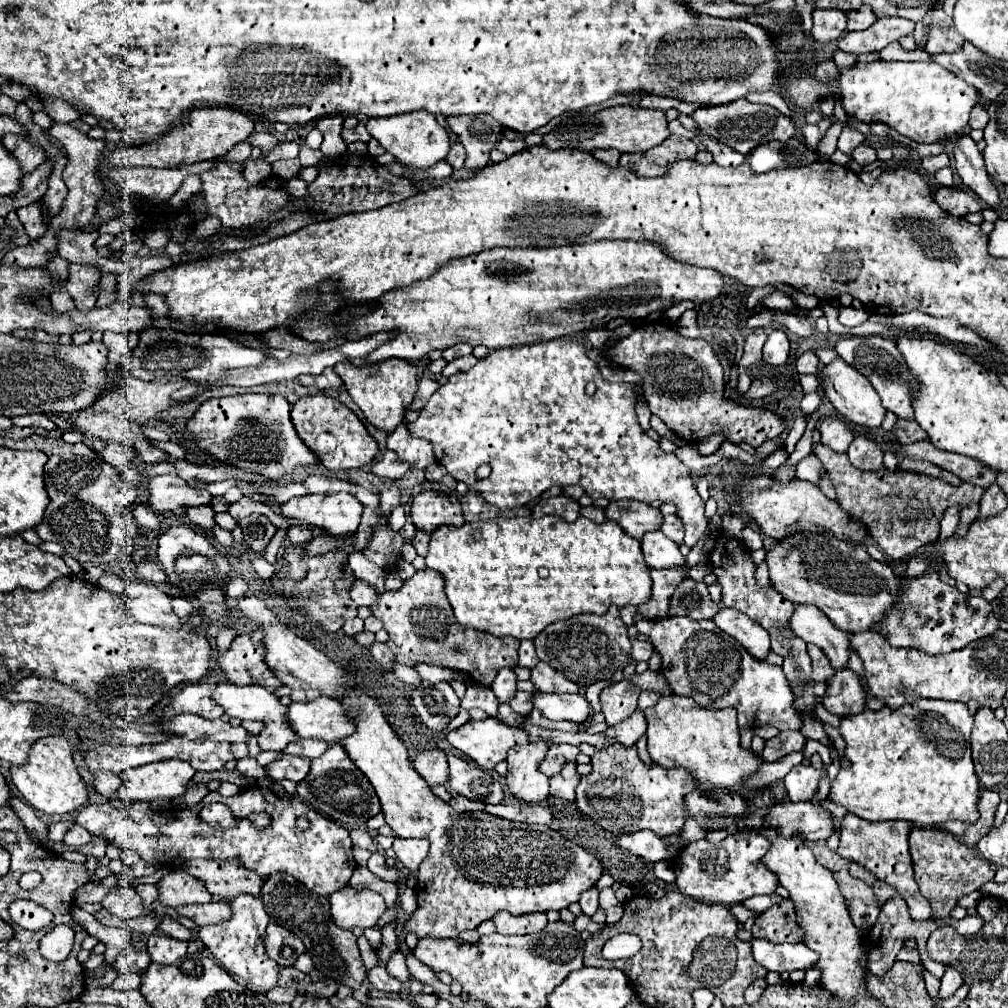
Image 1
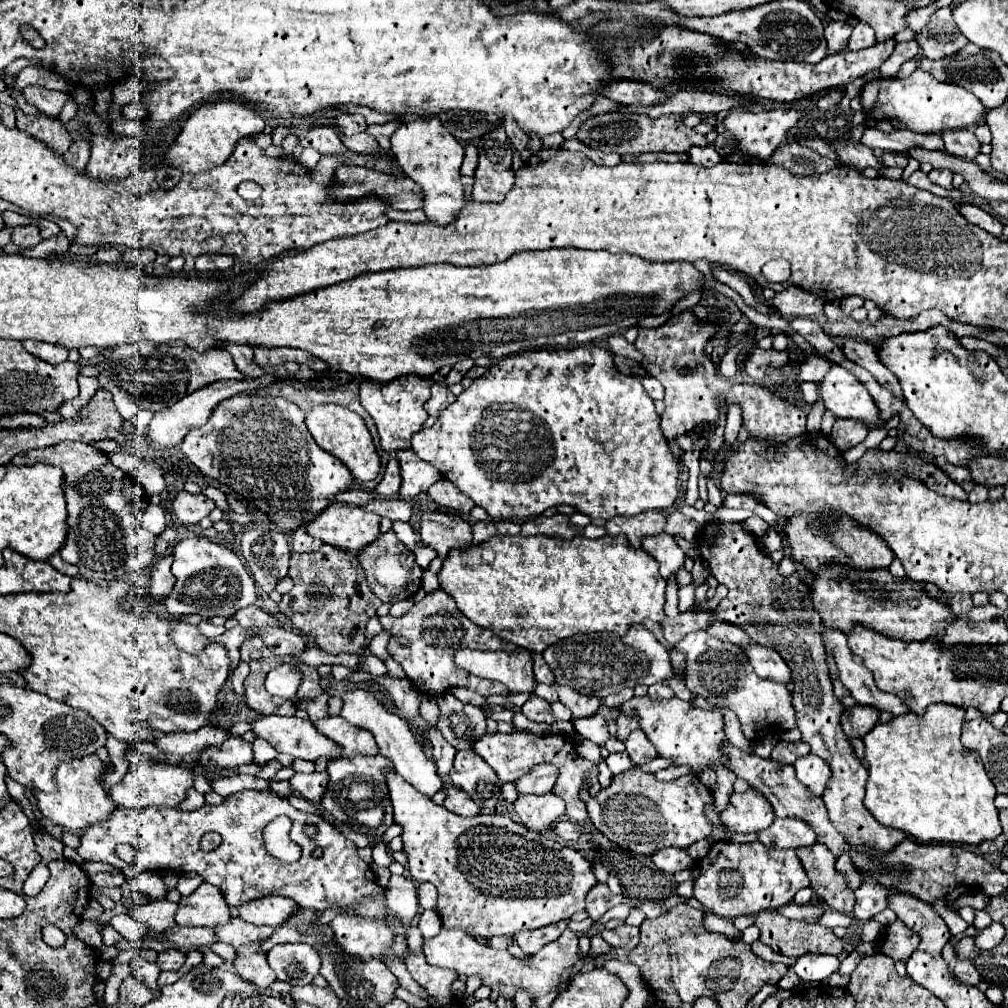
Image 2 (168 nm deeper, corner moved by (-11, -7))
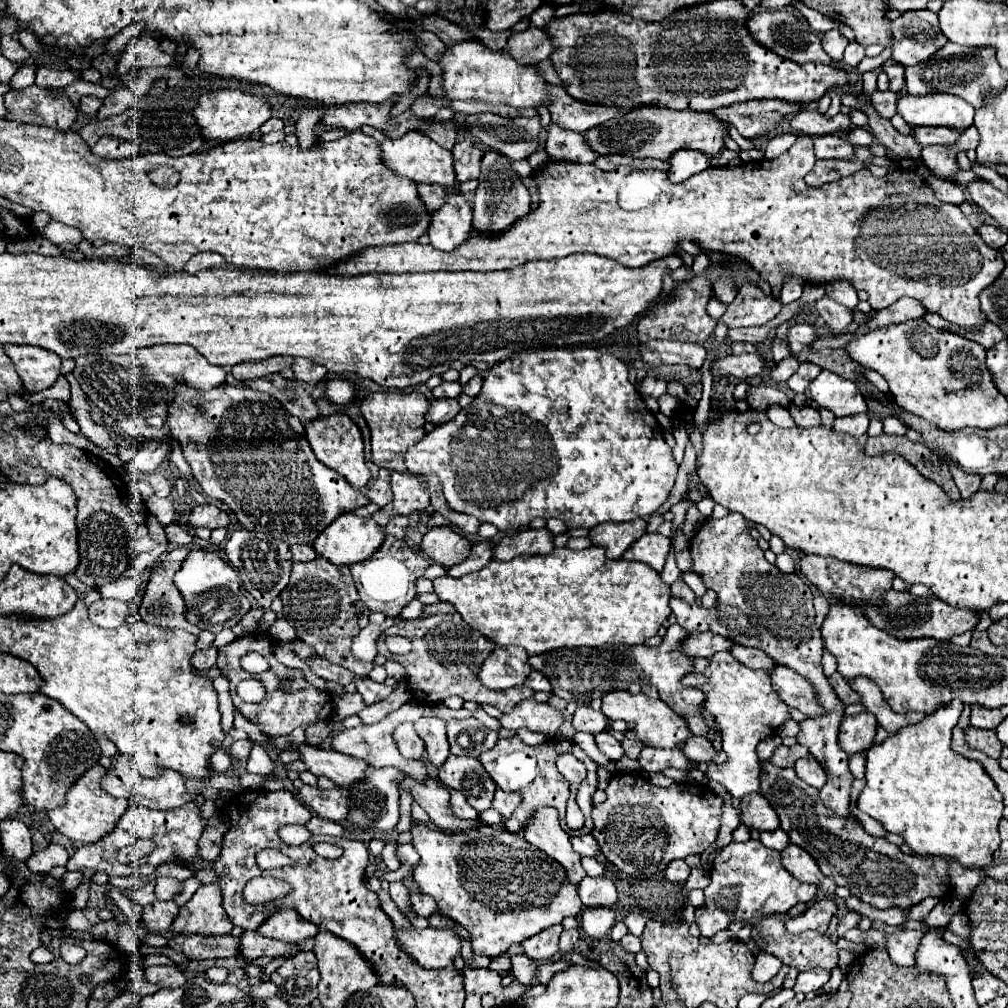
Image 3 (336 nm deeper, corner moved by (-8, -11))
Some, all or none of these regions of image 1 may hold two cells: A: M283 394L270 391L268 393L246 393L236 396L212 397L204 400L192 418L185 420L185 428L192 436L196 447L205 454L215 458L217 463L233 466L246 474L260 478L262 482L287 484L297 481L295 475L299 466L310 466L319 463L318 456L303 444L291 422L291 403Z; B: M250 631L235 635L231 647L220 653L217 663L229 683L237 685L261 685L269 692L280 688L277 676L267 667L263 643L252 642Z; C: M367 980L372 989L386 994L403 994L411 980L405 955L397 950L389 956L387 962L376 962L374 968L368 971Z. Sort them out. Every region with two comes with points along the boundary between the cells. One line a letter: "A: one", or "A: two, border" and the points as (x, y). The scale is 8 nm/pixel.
A: one
B: one
C: two, border (385, 963), (385, 969), (405, 986)

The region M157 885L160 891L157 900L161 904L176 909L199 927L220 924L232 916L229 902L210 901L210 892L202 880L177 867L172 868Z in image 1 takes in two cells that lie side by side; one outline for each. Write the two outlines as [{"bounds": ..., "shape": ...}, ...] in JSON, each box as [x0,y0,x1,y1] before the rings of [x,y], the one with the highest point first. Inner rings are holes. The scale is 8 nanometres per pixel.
[{"bounds":[157,867,211,908],"shape":[[[177,867],[161,878],[157,884],[160,894],[157,900],[163,906],[178,908],[211,902],[211,895],[202,880]]]},{"bounds":[175,902,232,927],"shape":[[[208,902],[206,904],[189,905],[175,908],[176,911],[190,919],[199,927],[220,924],[229,920],[232,916],[232,910],[229,902]]]}]

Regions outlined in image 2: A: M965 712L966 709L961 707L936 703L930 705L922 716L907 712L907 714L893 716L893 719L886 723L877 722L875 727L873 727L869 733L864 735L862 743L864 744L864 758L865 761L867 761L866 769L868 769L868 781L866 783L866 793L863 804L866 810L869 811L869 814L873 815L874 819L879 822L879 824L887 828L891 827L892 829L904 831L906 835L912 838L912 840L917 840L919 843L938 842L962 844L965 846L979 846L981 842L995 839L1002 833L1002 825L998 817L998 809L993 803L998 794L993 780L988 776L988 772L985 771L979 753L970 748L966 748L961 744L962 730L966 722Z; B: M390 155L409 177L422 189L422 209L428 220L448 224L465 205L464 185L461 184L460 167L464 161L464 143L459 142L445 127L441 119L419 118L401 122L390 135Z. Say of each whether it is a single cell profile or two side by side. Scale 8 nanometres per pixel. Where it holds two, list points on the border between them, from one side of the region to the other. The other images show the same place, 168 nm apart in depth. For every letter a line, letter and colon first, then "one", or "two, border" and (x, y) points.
A: one
B: one

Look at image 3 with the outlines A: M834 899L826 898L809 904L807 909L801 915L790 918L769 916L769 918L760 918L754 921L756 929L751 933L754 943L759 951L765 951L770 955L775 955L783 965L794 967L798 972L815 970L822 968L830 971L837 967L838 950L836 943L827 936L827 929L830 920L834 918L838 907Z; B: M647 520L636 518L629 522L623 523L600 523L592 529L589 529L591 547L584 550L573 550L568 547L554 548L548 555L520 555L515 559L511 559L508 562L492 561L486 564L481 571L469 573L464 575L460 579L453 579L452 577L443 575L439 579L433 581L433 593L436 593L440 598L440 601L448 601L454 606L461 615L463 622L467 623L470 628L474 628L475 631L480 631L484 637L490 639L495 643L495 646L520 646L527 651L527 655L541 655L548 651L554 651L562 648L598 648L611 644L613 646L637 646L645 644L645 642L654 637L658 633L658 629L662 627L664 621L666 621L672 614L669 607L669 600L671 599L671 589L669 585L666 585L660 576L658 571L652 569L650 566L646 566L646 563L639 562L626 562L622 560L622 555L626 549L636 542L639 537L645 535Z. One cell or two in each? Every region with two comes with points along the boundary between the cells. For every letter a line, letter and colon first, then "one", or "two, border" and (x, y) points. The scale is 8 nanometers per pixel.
A: two, border (785, 919), (784, 925), (791, 933), (800, 933), (803, 930), (810, 929), (826, 934)
B: two, border (592, 546), (600, 546), (611, 559), (621, 558)

